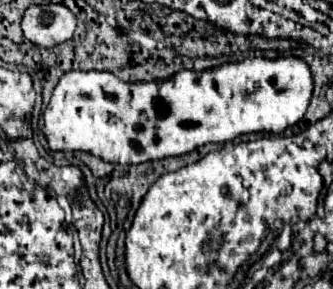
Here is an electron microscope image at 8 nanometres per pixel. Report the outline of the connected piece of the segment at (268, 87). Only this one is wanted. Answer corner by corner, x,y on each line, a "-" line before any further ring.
286,57
286,59
274,59
274,61
246,59
240,63
228,63
228,65
222,65
222,67
210,69
210,71
200,71
200,73
180,71
166,81
150,81
150,83
138,83
138,85
126,85
124,81
118,81
118,77
114,77
112,73
70,71
58,81
58,85
52,93
52,99
44,111
44,135
46,135
52,151
86,151
86,153
92,153
94,157
108,161
108,163
132,165
132,163
146,163
146,161
156,161
156,159
164,159
164,157
186,155
186,153
190,153
190,151
194,151
206,143
226,143
226,141
232,141
234,137
244,135
244,133
282,133
284,129
296,125
304,117
306,107
310,103
310,97
312,97
312,75
310,75
308,65
298,57

